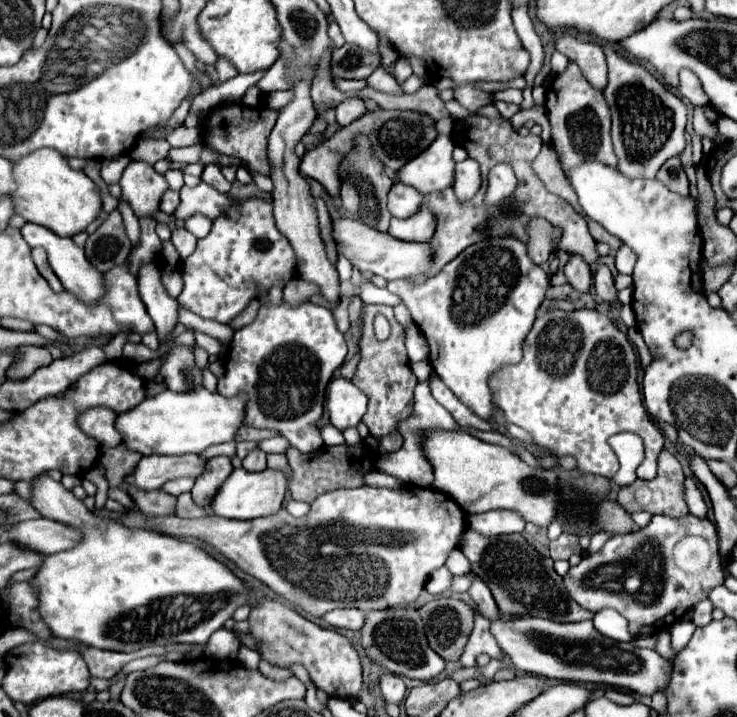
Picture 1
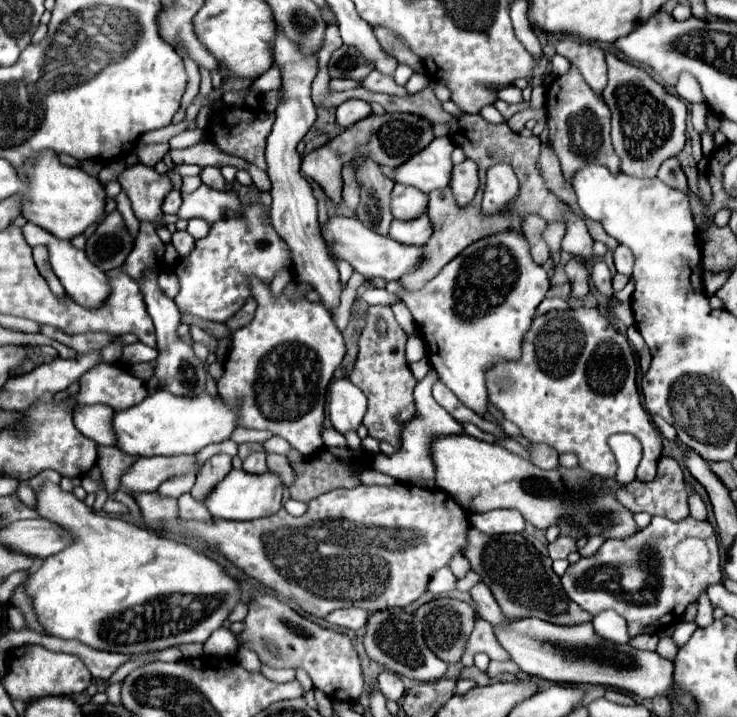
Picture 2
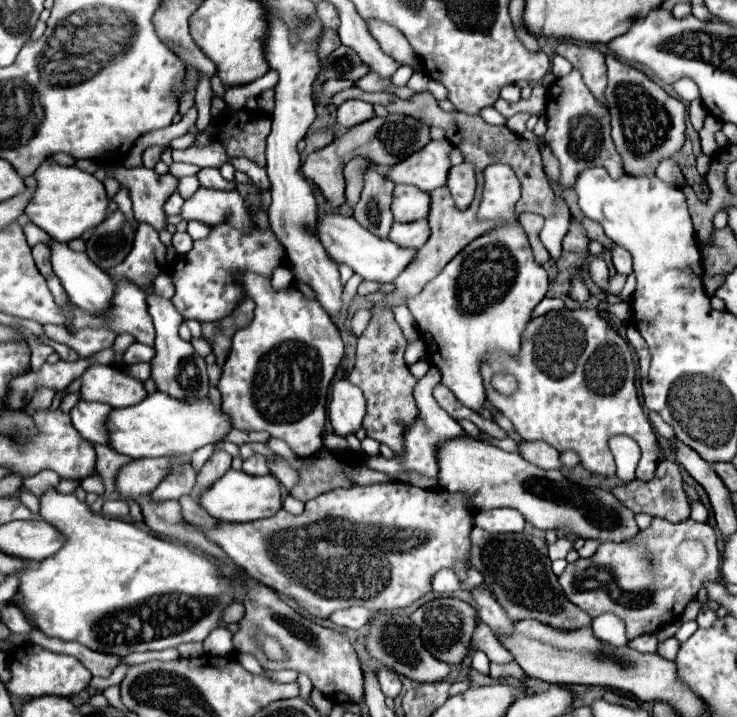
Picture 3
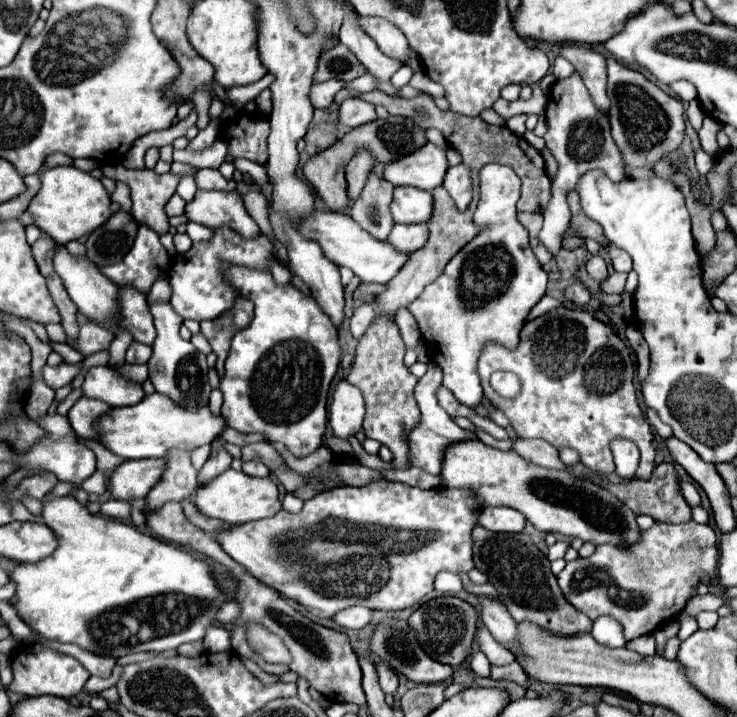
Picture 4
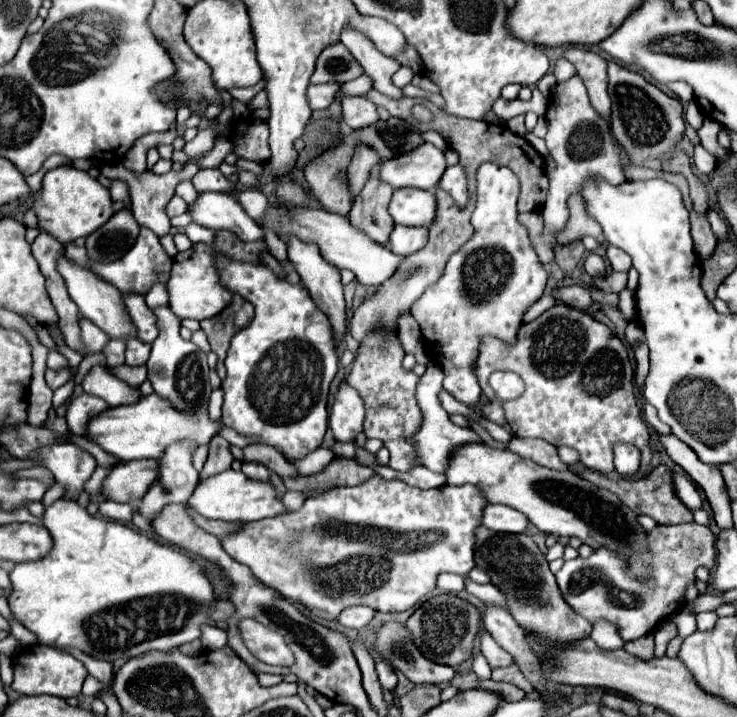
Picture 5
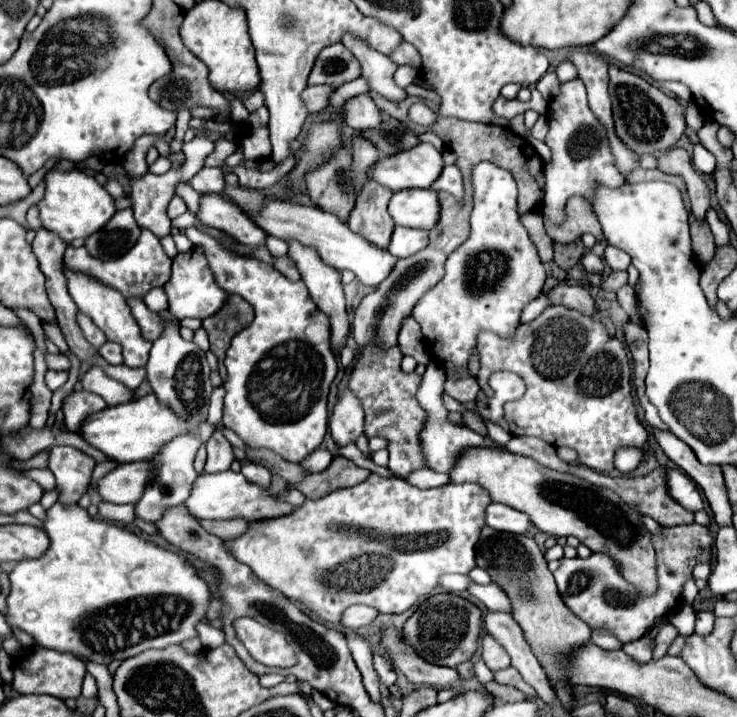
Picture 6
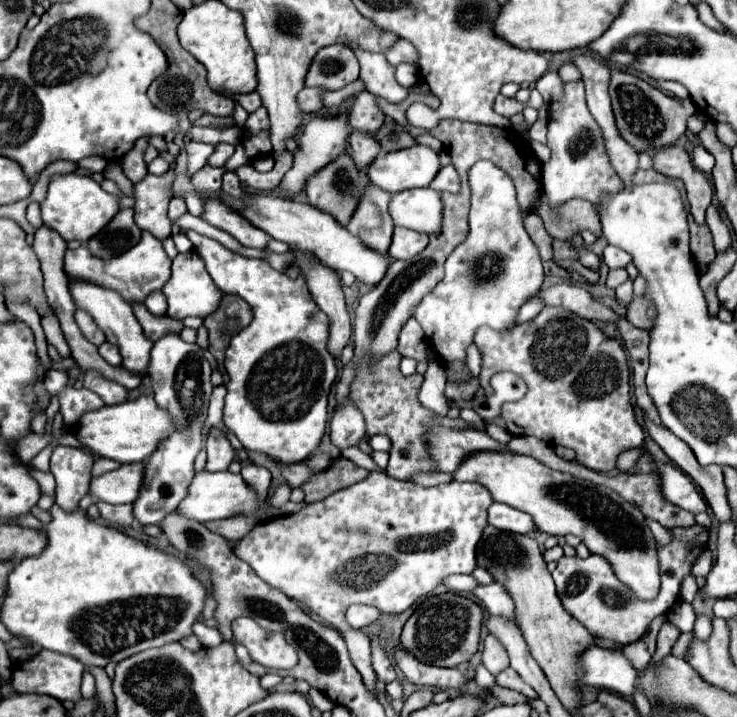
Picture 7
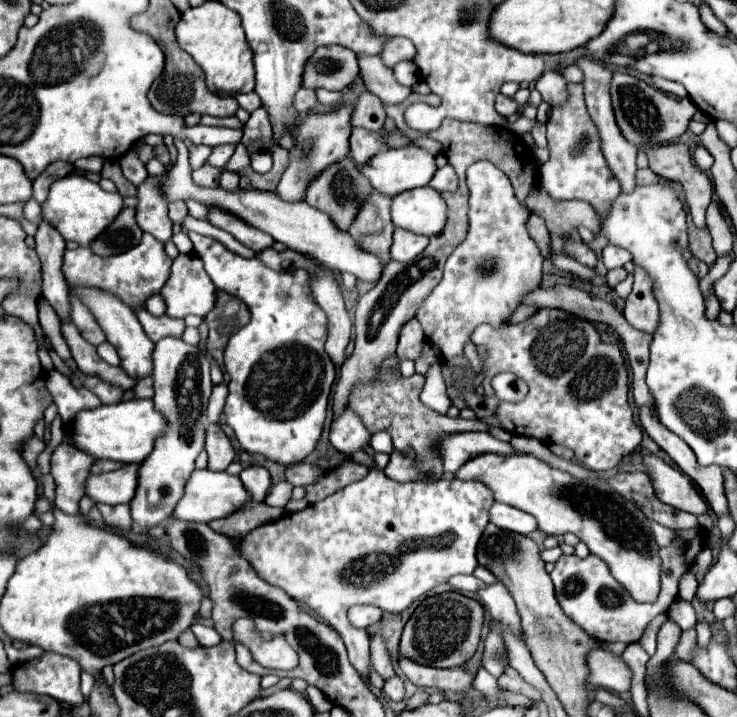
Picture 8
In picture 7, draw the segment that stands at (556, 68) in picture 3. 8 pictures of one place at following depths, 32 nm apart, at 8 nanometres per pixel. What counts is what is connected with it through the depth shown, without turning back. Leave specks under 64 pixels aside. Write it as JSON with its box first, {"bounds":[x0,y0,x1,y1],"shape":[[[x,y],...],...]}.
{"bounds":[558,64,582,82],"shape":[[[564,64],[564,66],[560,66],[558,74],[560,74],[560,78],[564,78],[564,82],[578,82],[578,80],[582,80],[580,70],[578,70],[574,64]]]}

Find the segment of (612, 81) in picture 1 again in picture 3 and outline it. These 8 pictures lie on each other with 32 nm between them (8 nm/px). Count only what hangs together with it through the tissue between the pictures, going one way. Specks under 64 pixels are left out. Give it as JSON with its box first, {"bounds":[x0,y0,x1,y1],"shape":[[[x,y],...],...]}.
{"bounds":[606,56,686,176],"shape":[[[606,56],[608,66],[608,110],[612,116],[612,140],[622,156],[626,174],[652,176],[660,160],[676,154],[684,144],[684,120],[686,108],[678,98],[668,96],[646,74],[618,62],[614,56]]]}

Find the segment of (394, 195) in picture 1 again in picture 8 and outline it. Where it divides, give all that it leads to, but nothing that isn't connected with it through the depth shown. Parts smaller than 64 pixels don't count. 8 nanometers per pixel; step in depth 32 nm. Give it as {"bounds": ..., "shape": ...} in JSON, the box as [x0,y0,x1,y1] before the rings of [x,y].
{"bounds":[392,186,448,236],"shape":[[[424,186],[402,192],[392,198],[392,222],[424,236],[436,236],[444,230],[448,208],[438,190]]]}

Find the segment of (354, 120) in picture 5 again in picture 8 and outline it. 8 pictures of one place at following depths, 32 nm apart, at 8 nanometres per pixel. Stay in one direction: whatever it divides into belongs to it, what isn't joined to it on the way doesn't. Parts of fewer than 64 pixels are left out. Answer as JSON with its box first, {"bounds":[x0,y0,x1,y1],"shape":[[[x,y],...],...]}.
{"bounds":[352,92,386,130],"shape":[[[370,92],[360,94],[352,114],[352,126],[360,126],[366,130],[382,130],[384,120],[386,120],[386,110],[380,98]]]}

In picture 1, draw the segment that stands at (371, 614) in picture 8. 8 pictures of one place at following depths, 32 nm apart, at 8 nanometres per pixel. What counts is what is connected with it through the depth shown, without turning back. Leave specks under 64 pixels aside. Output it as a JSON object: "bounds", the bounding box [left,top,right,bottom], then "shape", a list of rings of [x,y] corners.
{"bounds":[324,608,364,630],"shape":[[[348,608],[348,610],[332,610],[324,616],[324,620],[330,626],[336,628],[348,628],[348,630],[360,630],[364,626],[364,612],[360,612],[358,608]]]}

